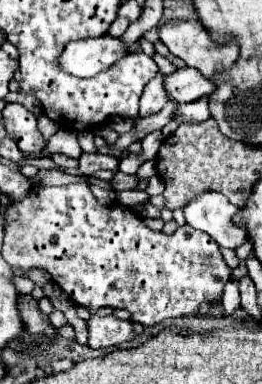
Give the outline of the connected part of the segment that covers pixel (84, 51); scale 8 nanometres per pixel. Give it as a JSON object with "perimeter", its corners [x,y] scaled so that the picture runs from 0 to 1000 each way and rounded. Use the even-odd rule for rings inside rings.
{"perimeter":[[[412,91],[328,107],[275,107],[252,117],[237,143],[221,148],[221,169],[237,185],[290,201],[359,201],[382,185],[405,185],[450,154],[489,138],[466,122],[458,102],[427,102]]]}

